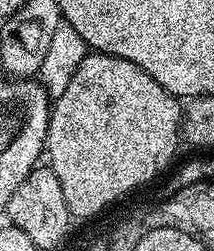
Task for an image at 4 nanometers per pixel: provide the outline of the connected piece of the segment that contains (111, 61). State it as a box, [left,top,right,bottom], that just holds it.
[44,53,183,220]

